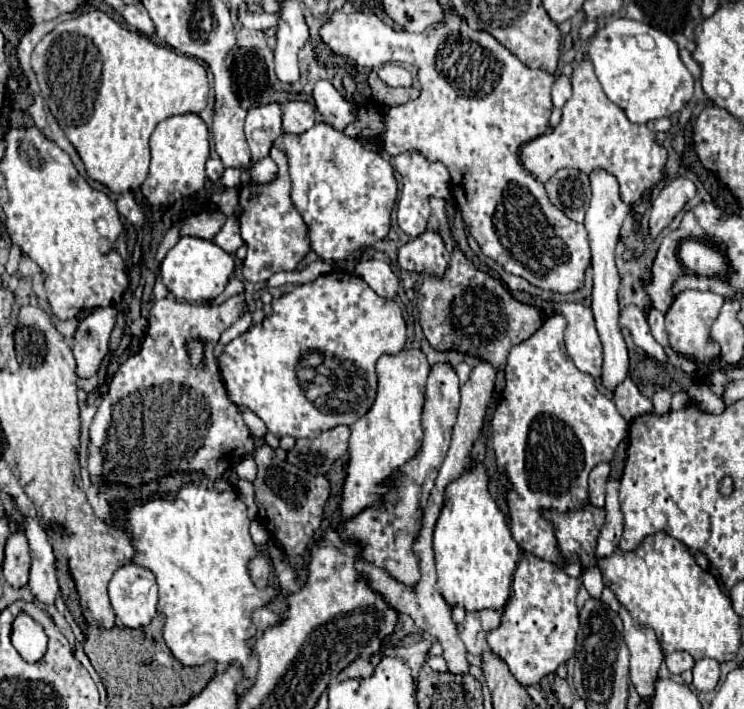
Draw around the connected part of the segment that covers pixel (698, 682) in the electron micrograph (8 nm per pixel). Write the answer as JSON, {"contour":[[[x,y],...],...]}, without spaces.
{"contour":[[[705,658],[705,660],[697,660],[693,666],[693,686],[699,692],[709,692],[715,690],[719,682],[719,662]]]}

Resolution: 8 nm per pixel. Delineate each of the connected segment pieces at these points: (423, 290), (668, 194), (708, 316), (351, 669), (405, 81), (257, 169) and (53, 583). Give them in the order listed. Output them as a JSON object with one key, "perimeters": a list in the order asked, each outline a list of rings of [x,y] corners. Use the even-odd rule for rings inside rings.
{"perimeters":[[[[453,248],[451,264],[449,264],[447,276],[443,276],[443,280],[435,280],[435,276],[423,278],[423,284],[417,294],[417,308],[419,308],[419,320],[421,320],[423,334],[433,348],[461,350],[461,352],[469,352],[469,354],[475,354],[481,358],[485,356],[485,360],[489,360],[497,370],[505,368],[509,350],[515,344],[527,340],[531,334],[535,334],[543,324],[543,314],[535,306],[517,302],[499,280],[477,270],[473,266],[473,262],[467,260],[459,248]]],[[[685,176],[671,180],[651,204],[649,236],[655,238],[657,234],[661,234],[661,230],[671,224],[671,220],[677,216],[677,212],[681,212],[683,206],[695,196],[695,192],[697,192],[695,184],[691,180],[687,180]]],[[[685,290],[685,292],[677,294],[677,298],[673,300],[671,308],[665,314],[665,328],[667,328],[667,334],[669,334],[669,344],[677,352],[691,354],[701,362],[705,362],[709,358],[717,358],[719,356],[719,344],[711,340],[709,332],[711,332],[711,324],[719,316],[723,302],[725,302],[725,298],[719,296],[719,294],[713,294],[713,292]]],[[[357,658],[353,664],[349,664],[339,676],[337,676],[337,680],[349,680],[349,678],[367,678],[367,676],[371,676],[371,672],[373,672],[373,666],[371,666],[371,662],[369,660],[365,660],[365,658]]],[[[385,64],[385,66],[381,66],[379,78],[385,84],[389,84],[389,86],[411,86],[413,84],[411,74],[403,66],[397,66],[397,64]]],[[[267,156],[267,158],[259,160],[259,162],[250,169],[249,174],[251,181],[255,182],[255,184],[269,184],[271,180],[275,180],[275,172],[277,172],[277,164]]],[[[25,518],[25,534],[29,538],[29,548],[31,548],[31,558],[33,558],[31,574],[29,574],[29,588],[41,604],[53,604],[59,592],[53,548],[37,518]]]]}

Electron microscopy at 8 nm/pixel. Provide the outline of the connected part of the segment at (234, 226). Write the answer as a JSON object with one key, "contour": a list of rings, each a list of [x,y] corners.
{"contour":[[[237,216],[227,218],[227,222],[219,230],[219,234],[213,238],[213,242],[217,246],[221,246],[229,254],[235,254],[235,250],[239,246],[243,246],[243,238],[241,238],[241,232],[239,232],[239,220],[237,220]]]}

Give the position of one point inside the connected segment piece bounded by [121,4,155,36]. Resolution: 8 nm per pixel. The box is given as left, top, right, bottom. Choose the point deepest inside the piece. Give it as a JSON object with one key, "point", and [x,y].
{"point":[137,16]}

